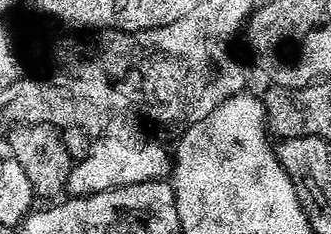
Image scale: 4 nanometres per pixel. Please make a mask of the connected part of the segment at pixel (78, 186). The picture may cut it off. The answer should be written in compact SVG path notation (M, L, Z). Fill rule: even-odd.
M125 127L122 131L113 131L110 135L105 135L102 139L99 137L93 139L93 148L89 150L89 156L83 161L79 161L78 163L73 164L73 168L71 169L71 177L67 177L67 185L65 186L65 191L68 194L73 194L70 196L73 197L96 197L98 195L102 195L105 191L110 191L113 187L126 187L127 185L135 185L136 183L142 183L143 181L155 181L156 179L160 179L162 181L168 180L171 175L171 151L164 147L163 144L160 143L157 139L152 139L151 136L148 135L145 131L140 131L137 127ZM121 159L129 159L129 167L121 167Z

